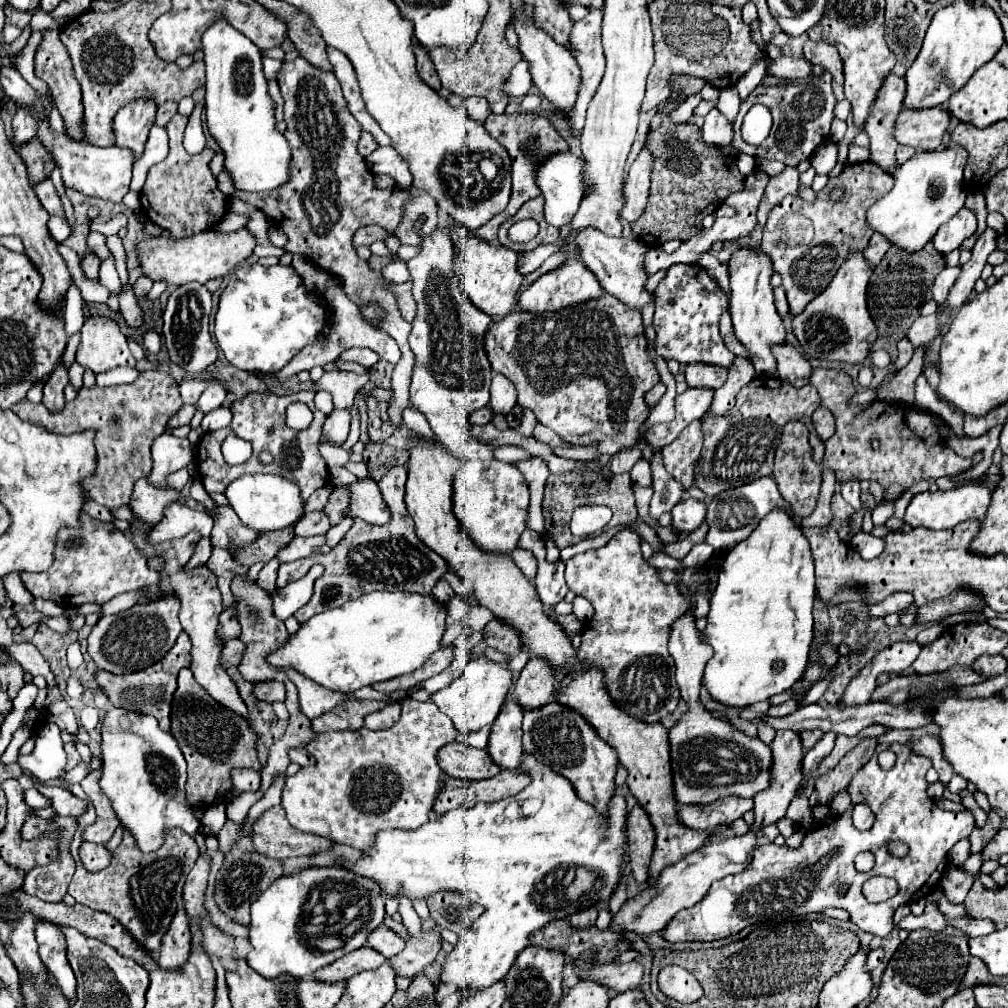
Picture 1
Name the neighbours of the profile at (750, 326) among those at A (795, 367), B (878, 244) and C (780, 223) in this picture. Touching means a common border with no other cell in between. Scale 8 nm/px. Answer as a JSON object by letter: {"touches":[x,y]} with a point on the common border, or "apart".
{"A":{"touches":[774,354]},"B":"apart","C":{"touches":[767,258]}}

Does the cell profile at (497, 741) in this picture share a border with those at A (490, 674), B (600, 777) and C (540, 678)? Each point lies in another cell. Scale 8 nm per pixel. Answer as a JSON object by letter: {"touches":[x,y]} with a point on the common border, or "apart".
{"A":{"touches":[499,711]},"B":{"touches":[522,733]},"C":{"touches":[517,703]}}

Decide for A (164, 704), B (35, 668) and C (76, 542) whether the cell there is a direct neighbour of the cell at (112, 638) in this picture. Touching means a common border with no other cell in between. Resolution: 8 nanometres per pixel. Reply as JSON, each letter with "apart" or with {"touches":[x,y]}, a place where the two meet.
{"A":{"touches":[145,667]},"B":"apart","C":{"touches":[154,598]}}

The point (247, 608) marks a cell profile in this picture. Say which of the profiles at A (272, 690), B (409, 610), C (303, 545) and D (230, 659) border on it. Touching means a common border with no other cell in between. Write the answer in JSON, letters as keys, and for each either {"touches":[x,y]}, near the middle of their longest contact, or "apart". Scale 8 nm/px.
{"A":{"touches":[265,680]},"B":{"touches":[270,652]},"C":"apart","D":{"touches":[243,649]}}

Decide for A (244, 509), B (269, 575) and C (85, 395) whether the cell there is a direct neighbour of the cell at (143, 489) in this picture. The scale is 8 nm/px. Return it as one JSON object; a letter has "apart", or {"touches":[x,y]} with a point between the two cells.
{"A":"apart","B":"apart","C":{"touches":[133,489]}}

